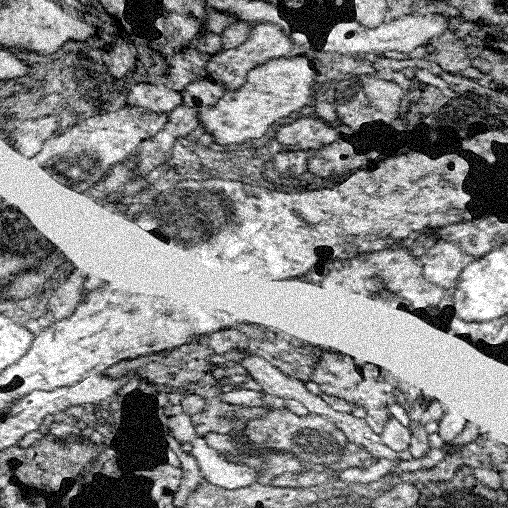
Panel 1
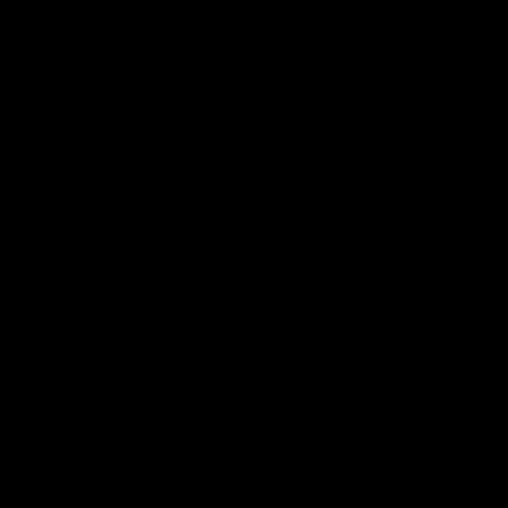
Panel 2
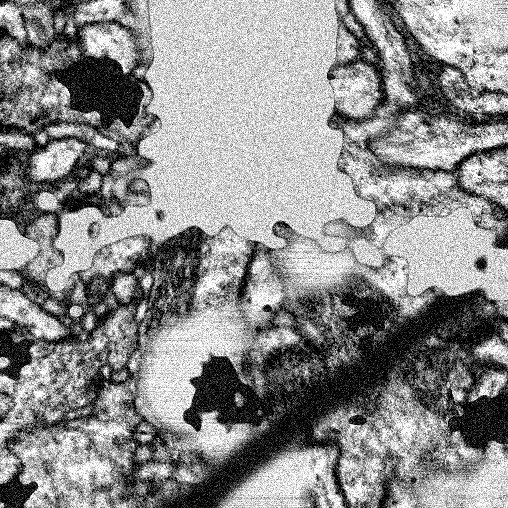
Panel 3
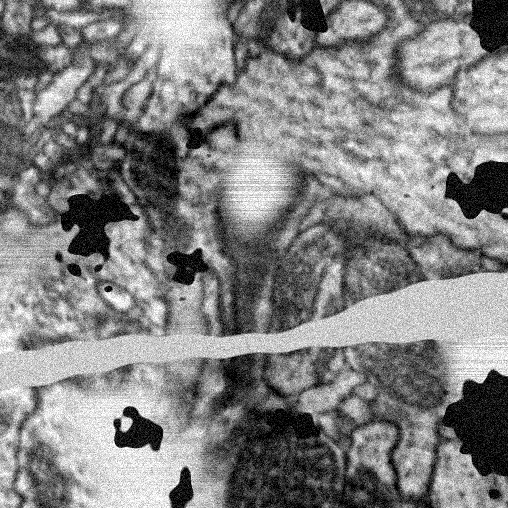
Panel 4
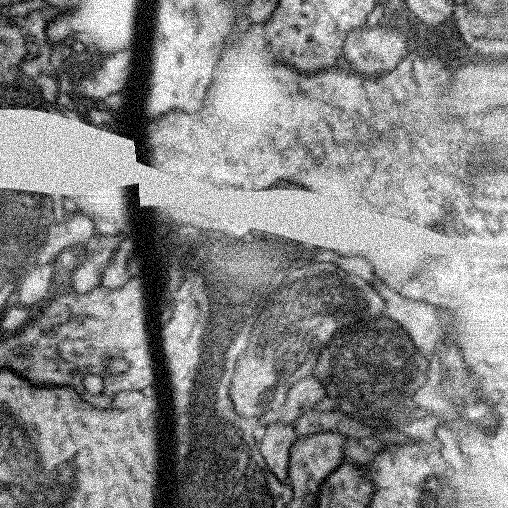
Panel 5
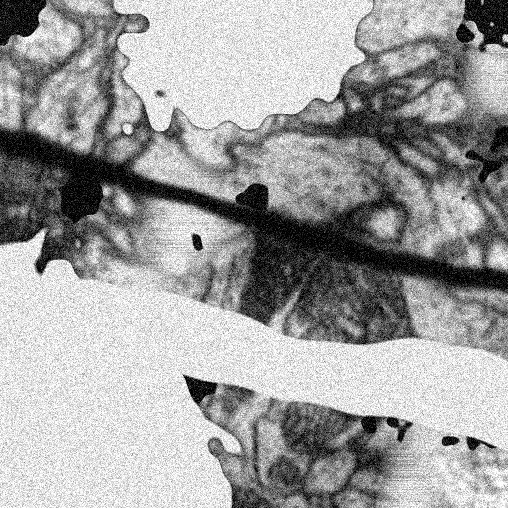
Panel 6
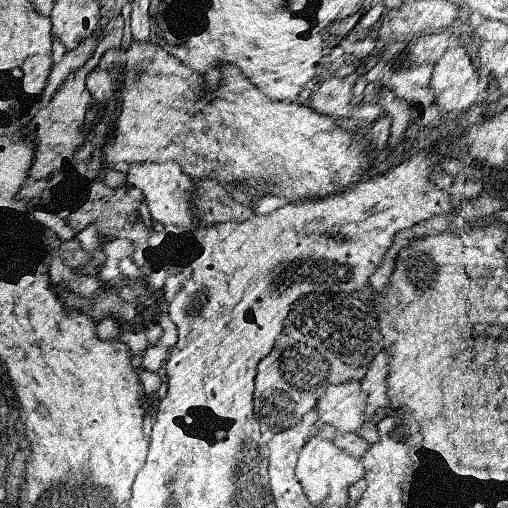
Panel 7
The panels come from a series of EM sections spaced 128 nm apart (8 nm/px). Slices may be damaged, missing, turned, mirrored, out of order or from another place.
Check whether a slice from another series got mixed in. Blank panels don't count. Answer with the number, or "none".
1

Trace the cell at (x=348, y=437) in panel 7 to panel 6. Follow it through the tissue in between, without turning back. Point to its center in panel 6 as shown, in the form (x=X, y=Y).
(x=356, y=501)

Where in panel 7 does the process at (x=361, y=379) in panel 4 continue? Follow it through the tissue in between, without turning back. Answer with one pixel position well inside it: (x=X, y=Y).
(x=343, y=408)

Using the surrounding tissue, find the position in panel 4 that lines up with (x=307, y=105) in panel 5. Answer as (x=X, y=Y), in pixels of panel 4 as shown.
(x=307, y=69)

